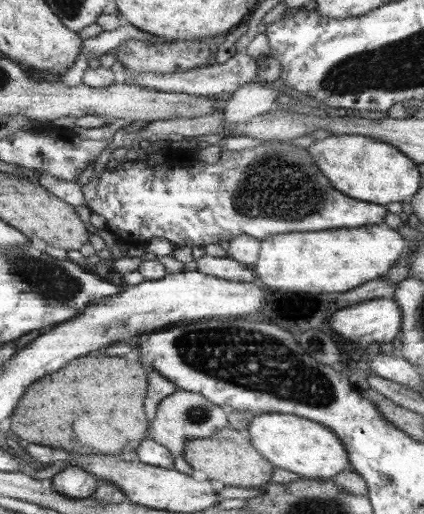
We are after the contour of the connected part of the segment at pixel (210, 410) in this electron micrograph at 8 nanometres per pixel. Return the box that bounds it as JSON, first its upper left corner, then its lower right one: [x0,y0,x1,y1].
[149,390,231,459]

